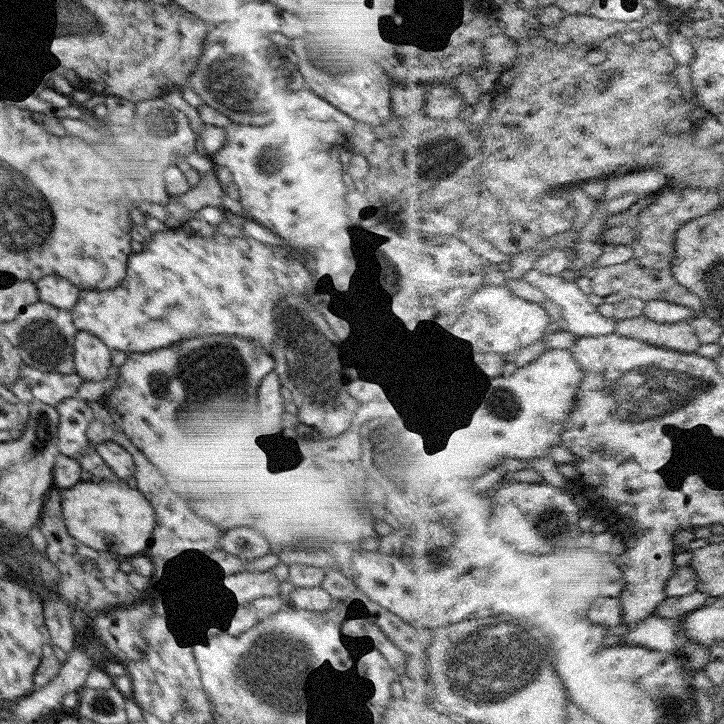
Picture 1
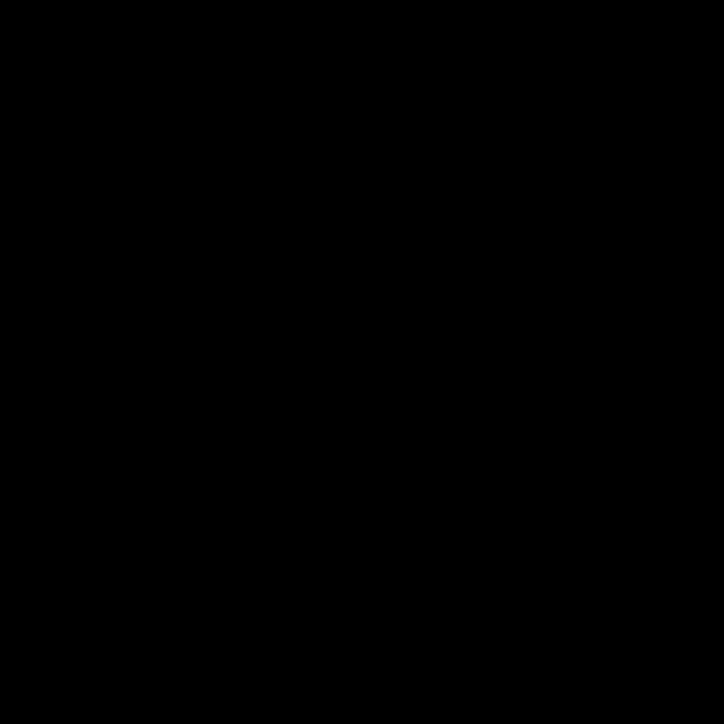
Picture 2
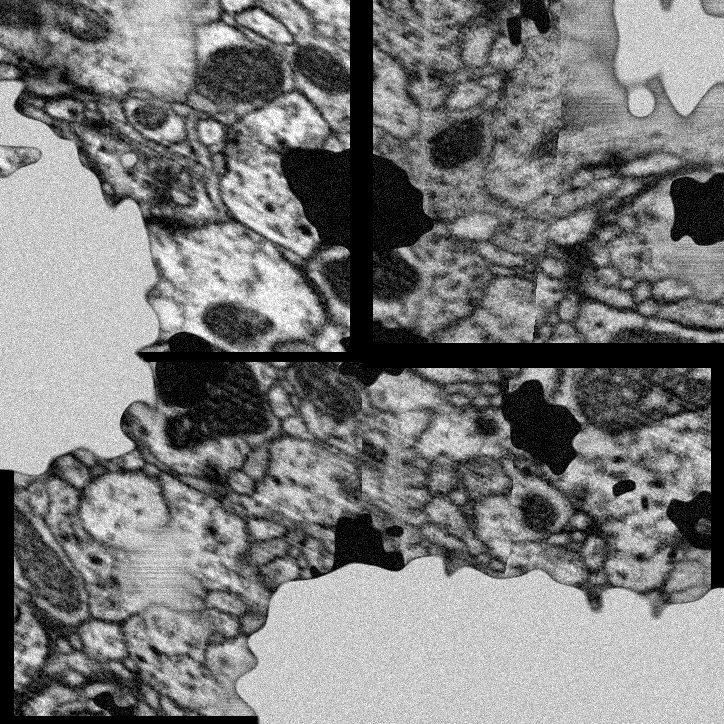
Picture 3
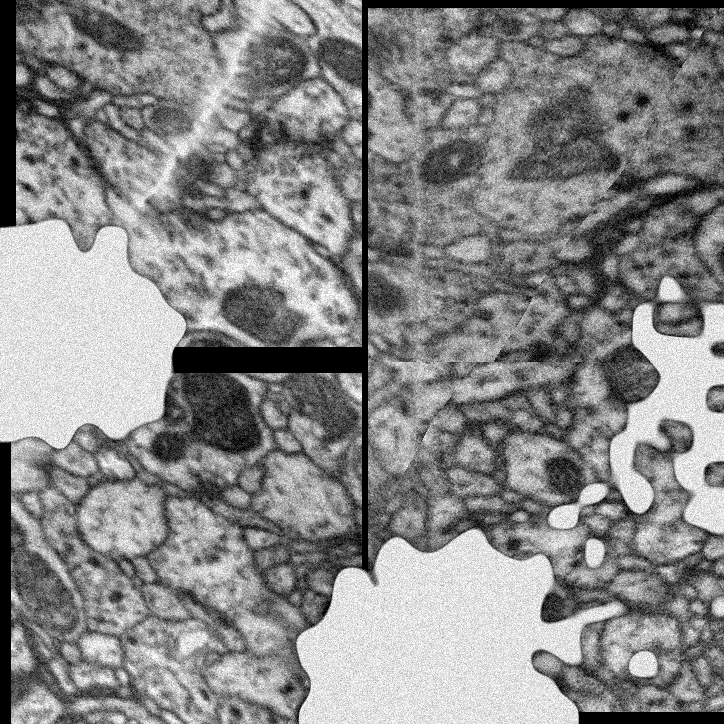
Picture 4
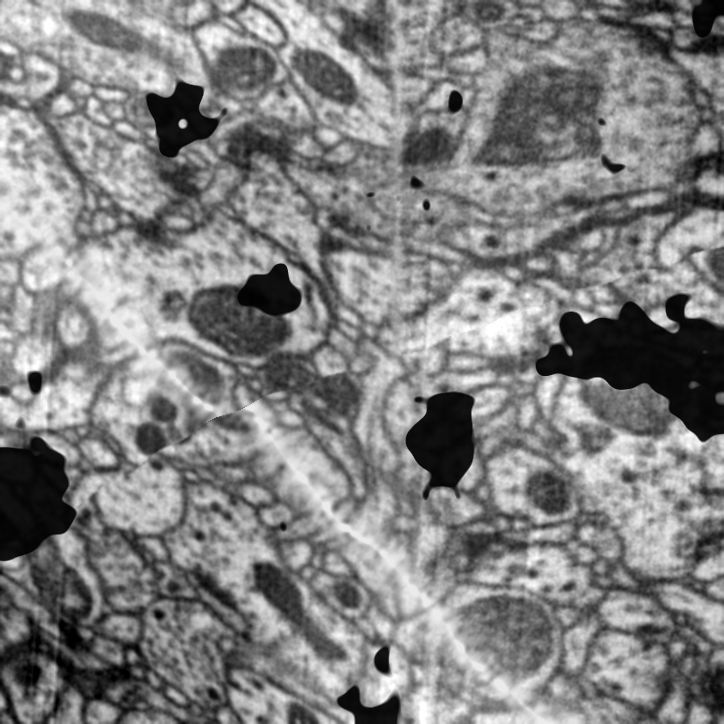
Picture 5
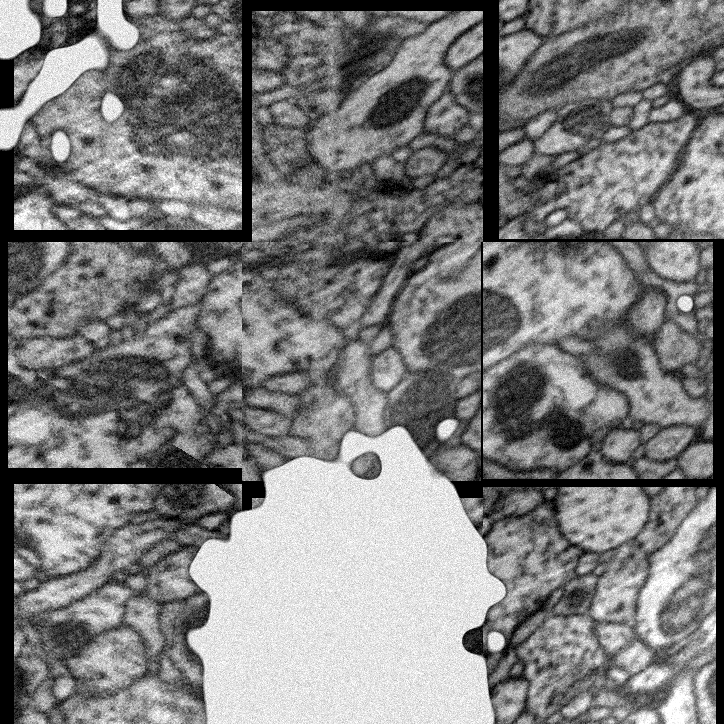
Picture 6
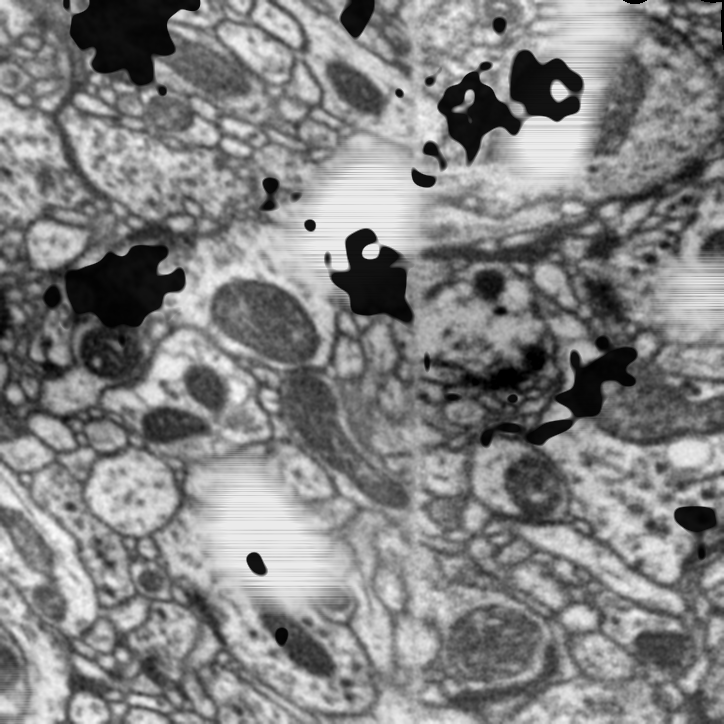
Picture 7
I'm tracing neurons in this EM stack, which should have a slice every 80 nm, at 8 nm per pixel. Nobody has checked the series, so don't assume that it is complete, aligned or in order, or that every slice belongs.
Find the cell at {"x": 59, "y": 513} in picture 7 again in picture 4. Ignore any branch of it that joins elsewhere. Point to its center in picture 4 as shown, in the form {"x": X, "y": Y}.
{"x": 112, "y": 605}

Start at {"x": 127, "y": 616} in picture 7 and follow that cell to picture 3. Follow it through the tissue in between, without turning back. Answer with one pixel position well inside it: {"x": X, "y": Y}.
{"x": 103, "y": 641}

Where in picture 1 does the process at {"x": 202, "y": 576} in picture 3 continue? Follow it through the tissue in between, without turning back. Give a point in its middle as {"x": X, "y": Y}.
{"x": 180, "y": 536}

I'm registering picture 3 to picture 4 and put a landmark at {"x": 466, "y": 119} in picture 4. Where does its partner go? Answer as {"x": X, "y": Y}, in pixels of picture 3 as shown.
{"x": 473, "y": 96}

